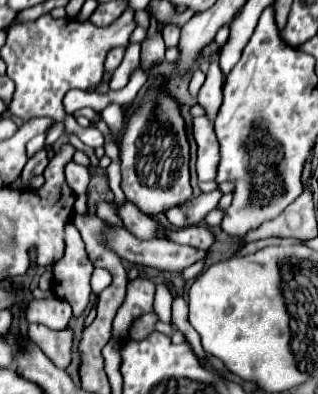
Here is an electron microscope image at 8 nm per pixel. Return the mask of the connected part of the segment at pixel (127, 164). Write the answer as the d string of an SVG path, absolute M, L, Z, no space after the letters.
M151 92L141 108L131 116L121 144L121 190L143 214L157 216L191 198L189 184L189 144L177 102L161 92Z

